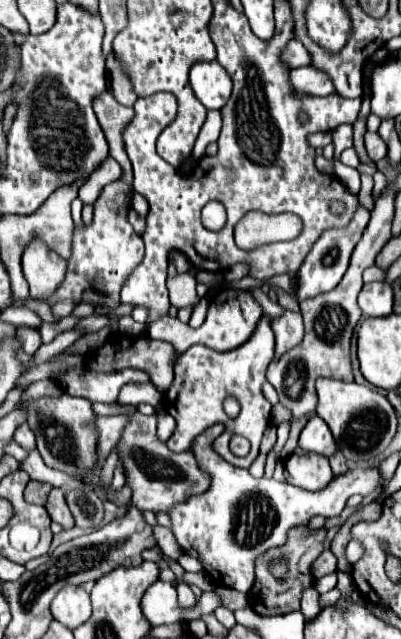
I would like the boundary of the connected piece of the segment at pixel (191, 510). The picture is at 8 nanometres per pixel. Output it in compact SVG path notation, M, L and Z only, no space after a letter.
M214 426L204 430L190 446L190 452L194 454L200 470L204 470L206 474L210 474L210 488L202 494L194 494L190 498L186 498L184 502L178 502L174 508L168 510L170 516L170 530L174 532L180 548L184 550L184 554L200 560L200 564L204 566L204 570L210 574L210 578L220 584L220 586L228 586L234 588L238 592L250 592L252 584L254 584L254 564L256 558L262 556L268 548L274 546L284 546L288 532L294 526L304 526L308 524L314 516L338 516L346 504L346 500L352 494L360 494L366 496L370 494L378 484L382 484L382 476L378 470L364 470L364 468L354 468L348 470L342 476L336 476L328 486L324 486L322 490L316 492L308 492L302 488L296 488L292 484L286 482L278 482L274 478L254 478L248 470L244 468L236 468L230 462L226 462L220 454L216 454L214 450Z

